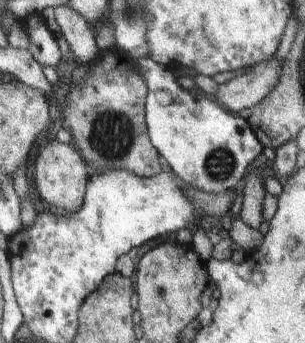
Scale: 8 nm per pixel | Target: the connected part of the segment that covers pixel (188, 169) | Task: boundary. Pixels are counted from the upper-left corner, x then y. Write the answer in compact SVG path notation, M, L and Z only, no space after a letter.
M152 57L136 58L134 63L138 65L138 72L147 80L150 87L147 101L148 126L153 143L161 152L164 162L169 163L175 173L194 188L212 194L235 191L235 187L249 174L249 167L253 165L253 161L259 159L261 153L265 151L264 143L257 137L249 119L237 117L235 113L223 109L217 101L211 101L205 95L185 89L179 83L179 78L173 75L173 68L159 63Z

